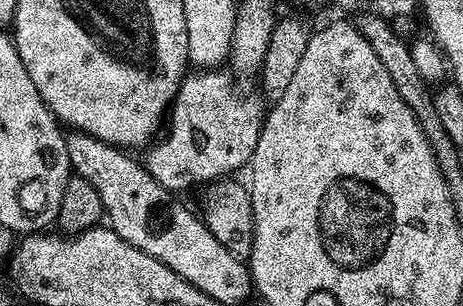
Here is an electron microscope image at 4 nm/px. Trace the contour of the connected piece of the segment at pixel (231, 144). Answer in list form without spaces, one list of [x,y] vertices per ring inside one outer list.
[[[223,68],[200,69],[184,77],[169,111],[171,131],[146,151],[145,167],[157,184],[180,192],[234,175],[234,170],[250,163],[263,127],[265,102],[258,93],[242,94],[235,81],[236,75]]]

